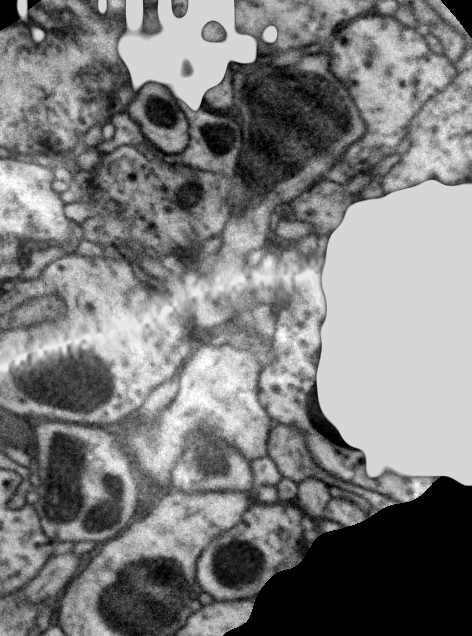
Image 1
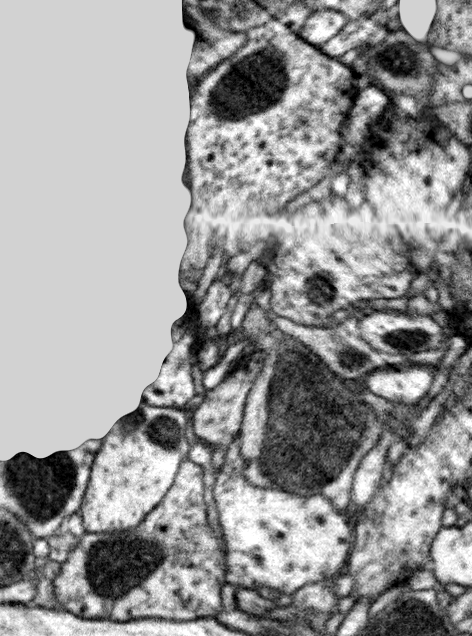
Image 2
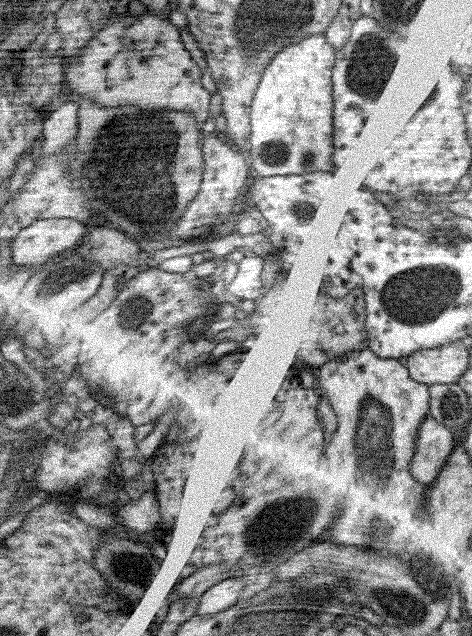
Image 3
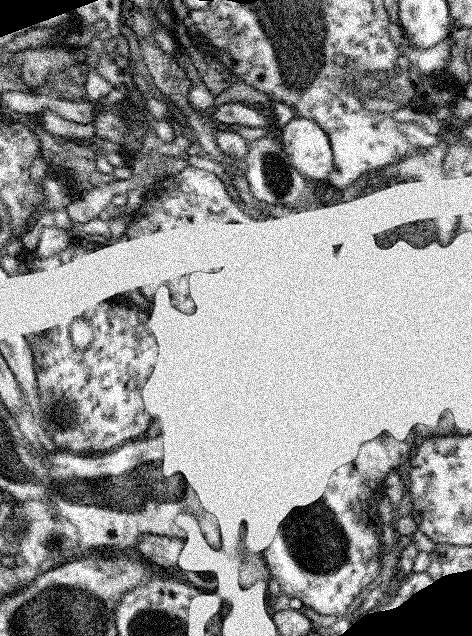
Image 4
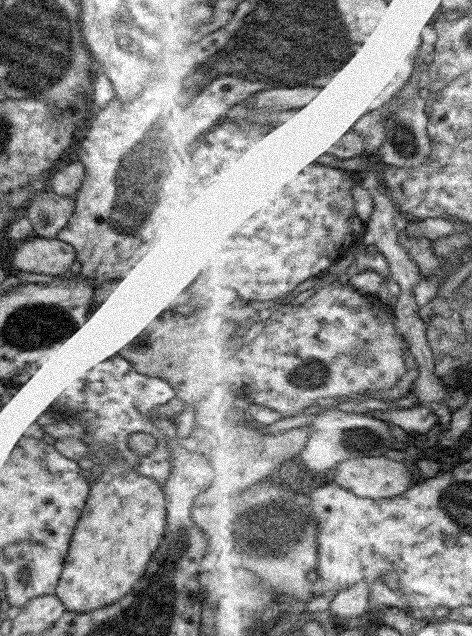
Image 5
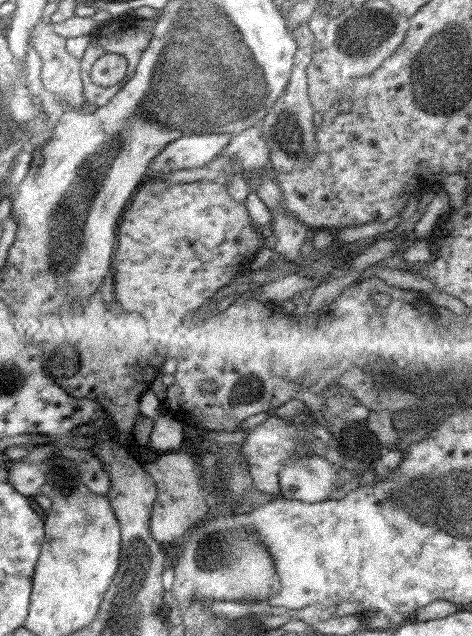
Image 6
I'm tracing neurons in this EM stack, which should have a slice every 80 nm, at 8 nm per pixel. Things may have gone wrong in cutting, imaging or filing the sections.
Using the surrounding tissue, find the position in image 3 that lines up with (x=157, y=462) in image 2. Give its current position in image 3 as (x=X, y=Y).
(x=268, y=120)

